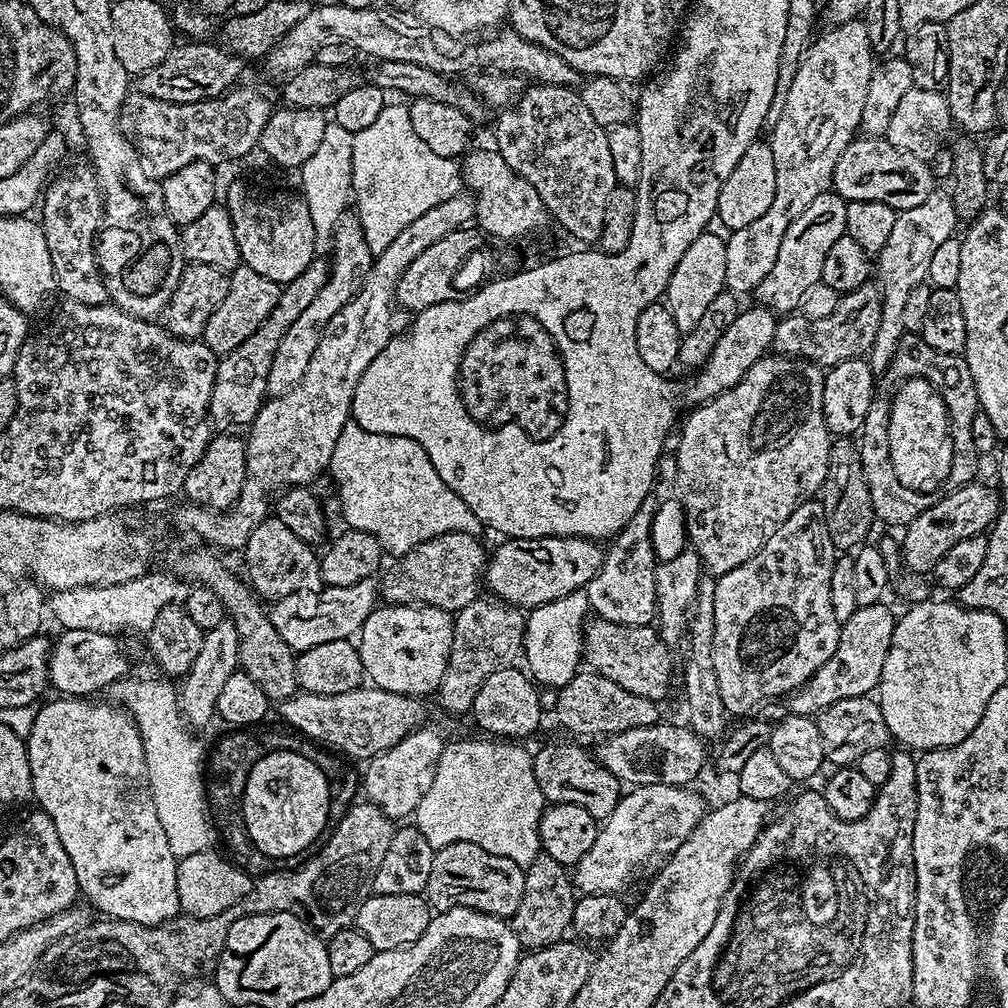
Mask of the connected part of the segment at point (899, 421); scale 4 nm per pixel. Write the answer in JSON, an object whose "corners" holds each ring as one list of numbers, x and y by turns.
{"corners":[[905,380,897,388,900,389,890,403,888,414,888,441,890,454,896,462,898,482,915,492,935,493,935,488,948,480,952,469,952,429,948,422,948,408,940,397,939,390,929,380]]}

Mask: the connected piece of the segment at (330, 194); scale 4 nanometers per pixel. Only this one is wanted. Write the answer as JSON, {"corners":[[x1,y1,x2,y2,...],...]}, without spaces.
{"corners":[[329,122,318,150,314,150,314,154,304,163,302,169,303,175,308,175,304,180,302,196,308,201,310,218,314,222,316,251,320,254,331,253,336,222,344,215,353,195,352,138,353,133,342,130,342,126,338,126,335,122]]}

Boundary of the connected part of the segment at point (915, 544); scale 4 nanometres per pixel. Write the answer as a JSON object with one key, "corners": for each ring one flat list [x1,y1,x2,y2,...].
{"corners":[[980,483,953,487,953,492,946,493,941,500,937,499,925,512,918,514,914,522,906,525,902,535,903,565,910,573,931,573,938,561,948,553,950,546,958,546,958,542,966,538,987,533,995,524,1002,497,995,487,987,488]]}

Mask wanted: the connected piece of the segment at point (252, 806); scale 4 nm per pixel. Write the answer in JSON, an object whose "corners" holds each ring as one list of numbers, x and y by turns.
{"corners":[[265,752,250,770,242,793,244,825,252,839,252,847,264,858,307,853,307,848,325,835,331,810,329,777,325,776,311,755,303,756,300,752]]}

